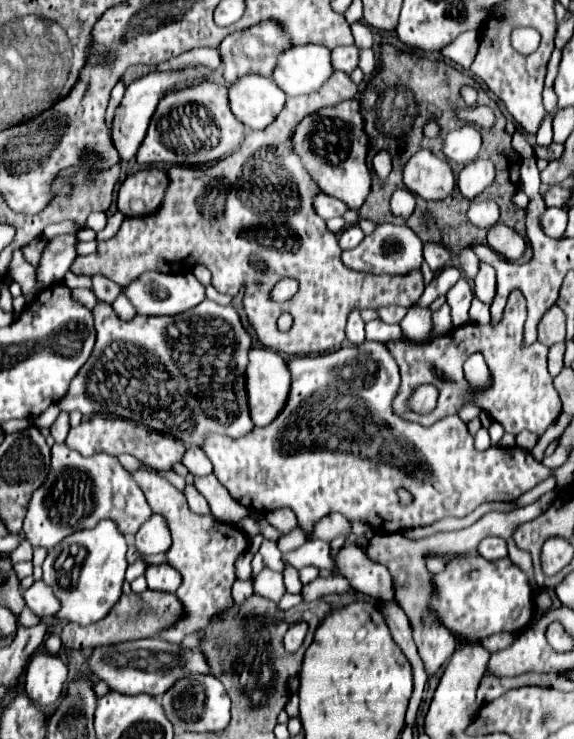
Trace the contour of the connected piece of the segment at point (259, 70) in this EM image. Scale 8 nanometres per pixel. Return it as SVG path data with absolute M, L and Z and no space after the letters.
M262 22L258 26L234 32L226 36L220 44L220 56L222 56L222 70L224 70L224 80L230 84L236 78L244 74L260 74L260 76L270 76L274 70L274 62L278 52L290 48L288 38L284 32L278 28L276 22Z

